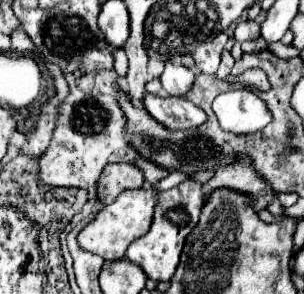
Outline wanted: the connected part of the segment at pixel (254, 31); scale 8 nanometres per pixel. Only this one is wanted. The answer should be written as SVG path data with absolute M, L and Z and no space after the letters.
M244 21L238 23L236 31L234 31L234 39L238 41L246 41L246 39L256 39L260 35L260 25L256 21Z

